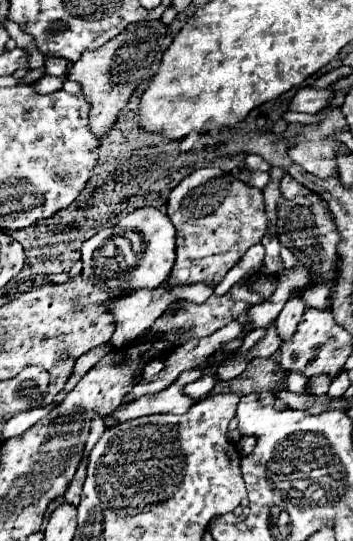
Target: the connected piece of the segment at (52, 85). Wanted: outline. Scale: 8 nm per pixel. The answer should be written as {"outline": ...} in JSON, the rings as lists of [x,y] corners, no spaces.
{"outline":[[[67,73],[63,77],[51,77],[51,75],[43,75],[37,83],[33,83],[35,91],[37,93],[53,93],[53,91],[59,91],[63,87],[63,83],[67,81]]]}

